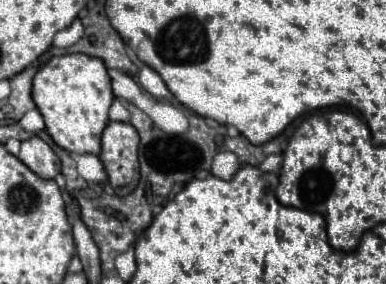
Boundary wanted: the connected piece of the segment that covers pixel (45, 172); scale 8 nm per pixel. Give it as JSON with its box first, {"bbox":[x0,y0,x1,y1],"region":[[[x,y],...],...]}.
{"bbox":[18,136,60,180],"region":[[[32,136],[22,142],[18,158],[40,178],[54,180],[60,172],[60,158],[52,152],[52,148],[38,136]]]}

